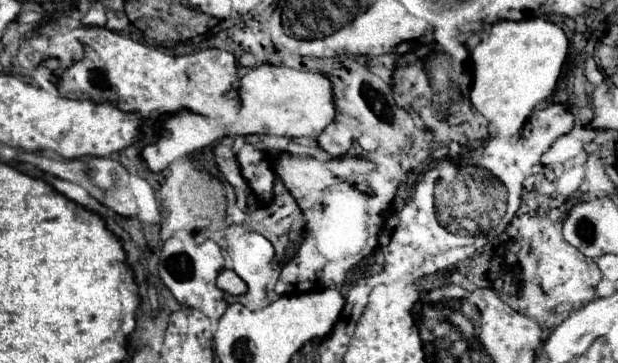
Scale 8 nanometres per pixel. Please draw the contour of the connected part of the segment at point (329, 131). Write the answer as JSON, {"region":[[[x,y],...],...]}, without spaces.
{"region":[[[331,121],[331,125],[327,125],[327,129],[317,137],[317,143],[331,157],[341,157],[351,149],[353,137],[351,137],[351,133],[347,133],[345,125]]]}

